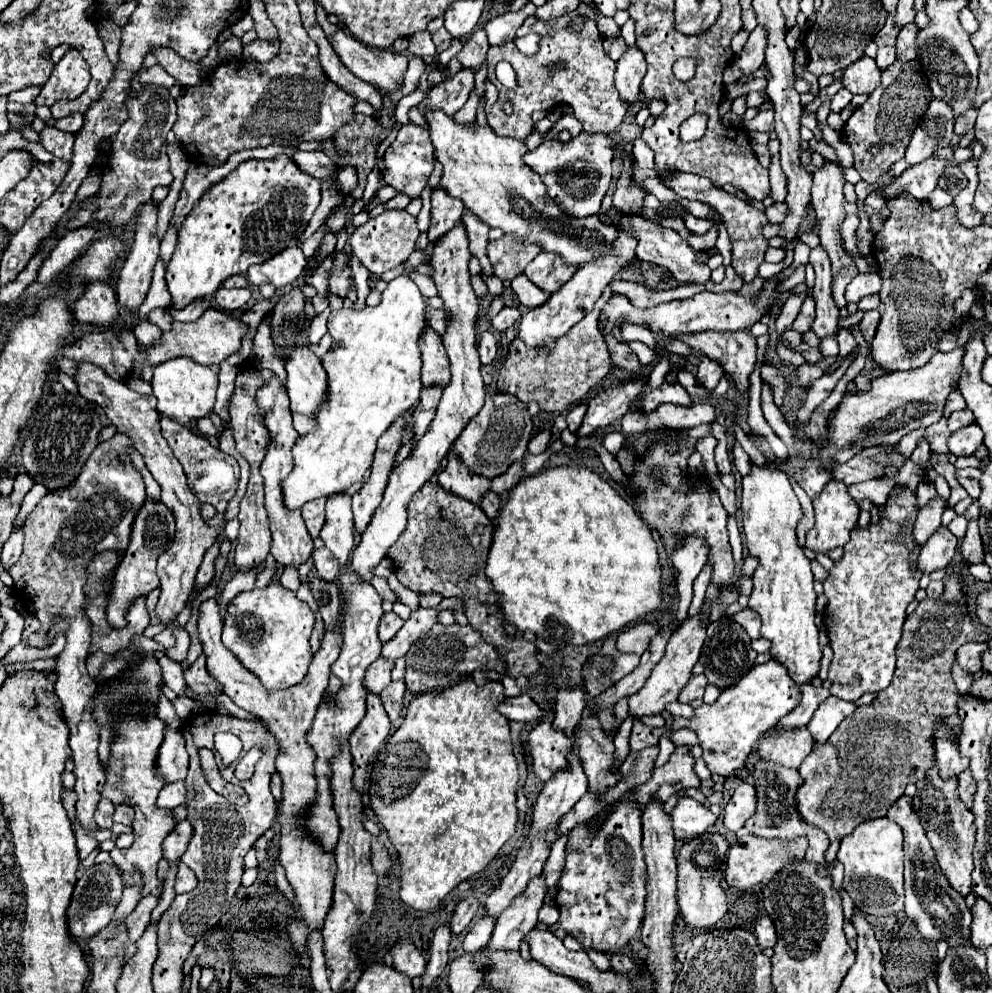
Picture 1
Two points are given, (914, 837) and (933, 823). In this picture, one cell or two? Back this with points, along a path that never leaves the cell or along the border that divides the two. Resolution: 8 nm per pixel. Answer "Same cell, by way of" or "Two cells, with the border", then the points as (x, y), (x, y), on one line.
Two cells, with the border (913, 798), (914, 811), (921, 817), (920, 821), (935, 851), (940, 869), (943, 869), (949, 884), (965, 898)

